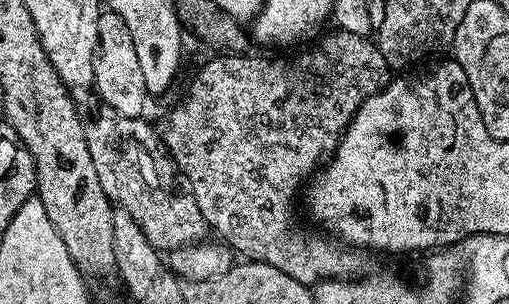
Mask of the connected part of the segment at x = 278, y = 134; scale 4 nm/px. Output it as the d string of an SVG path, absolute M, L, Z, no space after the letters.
M326 32L320 38L321 45L314 44L309 47L314 47L314 49L307 50L302 57L281 57L278 61L272 61L269 57L241 57L245 55L217 55L221 57L211 58L194 75L193 82L190 83L189 90L185 93L185 98L170 111L169 118L165 121L165 129L163 128L165 149L173 158L176 172L184 180L185 177L189 180L188 192L196 197L199 211L203 215L203 219L207 219L210 230L214 234L218 233L216 236L228 245L234 254L240 255L244 260L262 261L271 267L279 267L279 271L283 271L283 275L291 275L291 279L299 279L299 283L310 287L316 286L322 281L343 281L356 278L362 272L360 257L362 254L356 248L350 247L324 232L314 231L312 228L309 228L310 230L296 229L293 226L293 208L297 205L297 192L300 191L301 184L303 184L303 189L310 174L336 149L337 144L341 142L341 136L345 133L345 128L353 122L353 116L357 114L362 103L371 95L378 93L391 77L389 64L385 62L383 55L372 40L350 33L332 32Z

